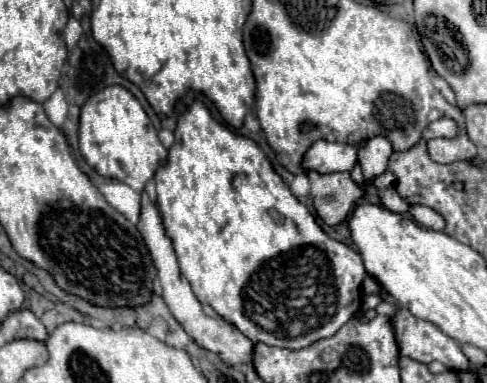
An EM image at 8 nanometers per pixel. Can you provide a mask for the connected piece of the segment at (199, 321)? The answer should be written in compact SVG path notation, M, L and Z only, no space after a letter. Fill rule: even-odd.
M146 191L142 193L142 211L140 211L140 217L138 217L138 231L142 231L142 237L146 239L146 247L152 255L152 259L154 259L156 269L158 269L158 279L160 279L160 285L162 285L162 297L166 295L166 305L168 305L170 313L174 315L174 319L184 327L184 331L188 335L192 335L192 339L198 345L202 345L204 349L220 353L220 357L224 357L224 361L230 363L230 365L250 363L252 353L254 353L254 343L250 339L246 339L236 327L232 327L224 319L212 319L212 317L206 317L202 313L200 301L196 299L196 295L190 289L190 283L182 277L182 273L178 269L178 259L176 259L174 247L172 247L172 241L164 231L160 211L158 211L156 203L152 203L148 199Z

